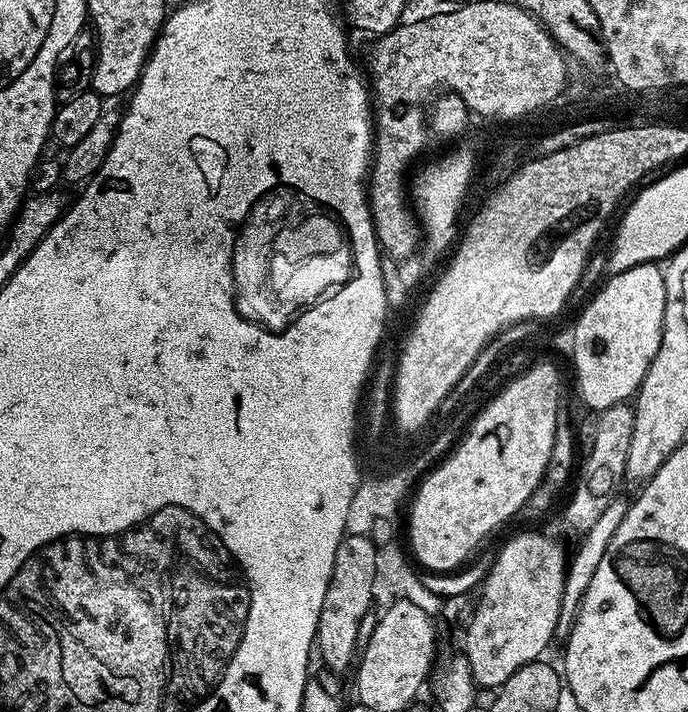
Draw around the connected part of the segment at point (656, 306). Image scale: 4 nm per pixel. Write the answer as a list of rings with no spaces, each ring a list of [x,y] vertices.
[[[656,262],[634,266],[625,272],[609,275],[609,280],[600,288],[600,293],[584,308],[584,313],[577,318],[572,328],[574,334],[574,350],[570,363],[576,367],[576,388],[588,408],[603,410],[631,401],[640,391],[640,384],[646,378],[646,370],[650,370],[650,362],[654,362],[654,354],[658,354],[658,346],[662,342],[662,326],[666,310],[666,286],[661,265]]]

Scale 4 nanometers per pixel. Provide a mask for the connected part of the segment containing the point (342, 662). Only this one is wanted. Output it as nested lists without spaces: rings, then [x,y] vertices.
[[[348,534],[338,546],[338,554],[334,554],[334,570],[330,574],[330,586],[326,586],[326,598],[322,598],[314,645],[318,660],[320,656],[321,662],[332,672],[344,672],[348,667],[349,671],[357,659],[364,615],[374,608],[371,590],[374,587],[376,551],[371,535]]]

